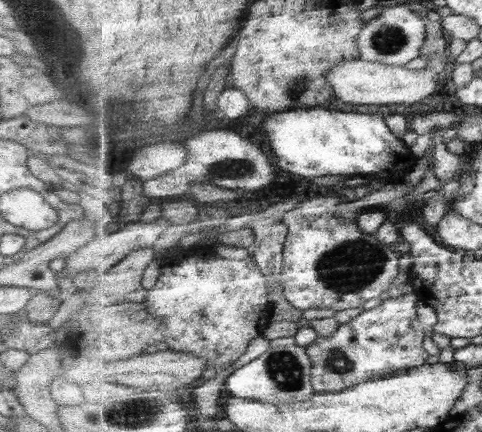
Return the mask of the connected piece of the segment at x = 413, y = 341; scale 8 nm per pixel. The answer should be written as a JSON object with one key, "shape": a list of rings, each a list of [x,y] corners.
{"shape":[[[412,291],[397,298],[388,298],[379,306],[364,310],[341,327],[334,336],[316,339],[307,347],[313,361],[312,379],[320,393],[340,393],[355,385],[378,378],[387,378],[428,363],[424,349],[425,327],[418,320],[418,293]]]}

